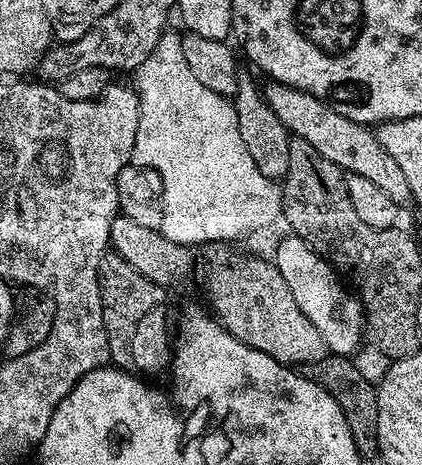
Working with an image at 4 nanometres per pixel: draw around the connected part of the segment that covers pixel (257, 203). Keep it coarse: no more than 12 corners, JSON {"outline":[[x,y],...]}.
{"outline":[[166,30],[135,72],[132,162],[161,236],[228,244],[282,218],[226,96]]}

